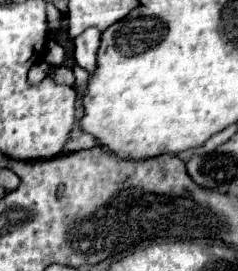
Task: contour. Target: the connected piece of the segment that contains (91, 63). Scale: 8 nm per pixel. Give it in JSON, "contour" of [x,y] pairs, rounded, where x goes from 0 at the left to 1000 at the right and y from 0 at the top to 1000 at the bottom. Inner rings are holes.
{"contour":[[[366,107],[340,137],[315,144],[315,225],[374,277],[408,255],[408,181],[416,181],[424,122],[408,107]]]}

